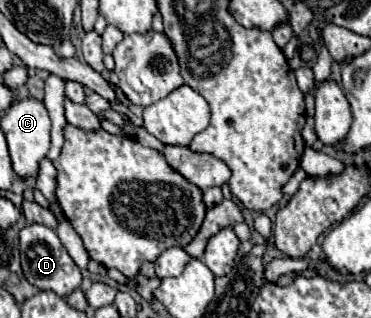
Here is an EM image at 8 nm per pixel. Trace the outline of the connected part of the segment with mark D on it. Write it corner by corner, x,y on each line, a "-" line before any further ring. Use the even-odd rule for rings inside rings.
26,225
20,231
20,255
22,255
22,269
24,269
24,277
36,285
38,289
44,291
54,291
60,297
70,295
76,287
80,287
82,275
80,269
76,267
76,263
70,259
68,251
64,249
64,245
60,243
58,235
54,229
46,227
46,225

